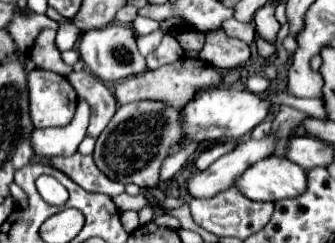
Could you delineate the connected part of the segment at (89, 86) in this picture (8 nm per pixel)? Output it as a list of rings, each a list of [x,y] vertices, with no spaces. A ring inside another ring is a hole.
[[[86,70],[70,72],[66,78],[76,90],[76,94],[90,104],[90,124],[86,134],[90,138],[98,138],[98,134],[106,128],[106,124],[110,122],[110,118],[118,108],[114,94],[96,76],[92,76]]]

